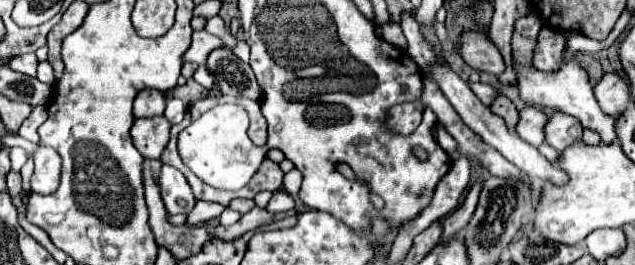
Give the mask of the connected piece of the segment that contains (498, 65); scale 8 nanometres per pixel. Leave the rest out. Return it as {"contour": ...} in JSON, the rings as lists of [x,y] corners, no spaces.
{"contour":[[[465,33],[461,45],[461,57],[465,63],[477,71],[485,71],[491,75],[501,75],[505,71],[505,61],[499,49],[483,35]]]}

